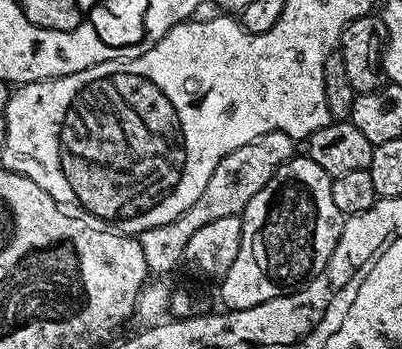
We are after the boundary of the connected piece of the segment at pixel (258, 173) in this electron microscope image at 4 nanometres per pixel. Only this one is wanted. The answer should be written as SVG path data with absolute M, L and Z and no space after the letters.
M264 133L264 137L256 137L256 141L248 141L248 145L240 145L240 149L228 153L212 169L212 177L208 177L208 185L204 185L204 193L200 193L200 201L192 205L180 217L174 220L178 223L202 223L208 225L208 221L216 221L216 217L232 217L241 215L242 210L272 181L276 169L280 169L288 160L295 158L296 141L288 137L288 133Z

